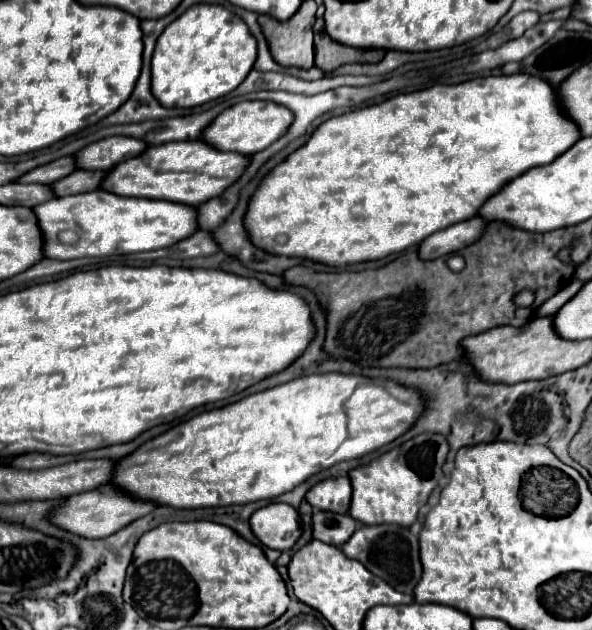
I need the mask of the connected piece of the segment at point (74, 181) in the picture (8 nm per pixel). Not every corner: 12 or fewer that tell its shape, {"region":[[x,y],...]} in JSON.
{"region":[[77,170],[53,182],[55,196],[97,190],[105,172]]}

